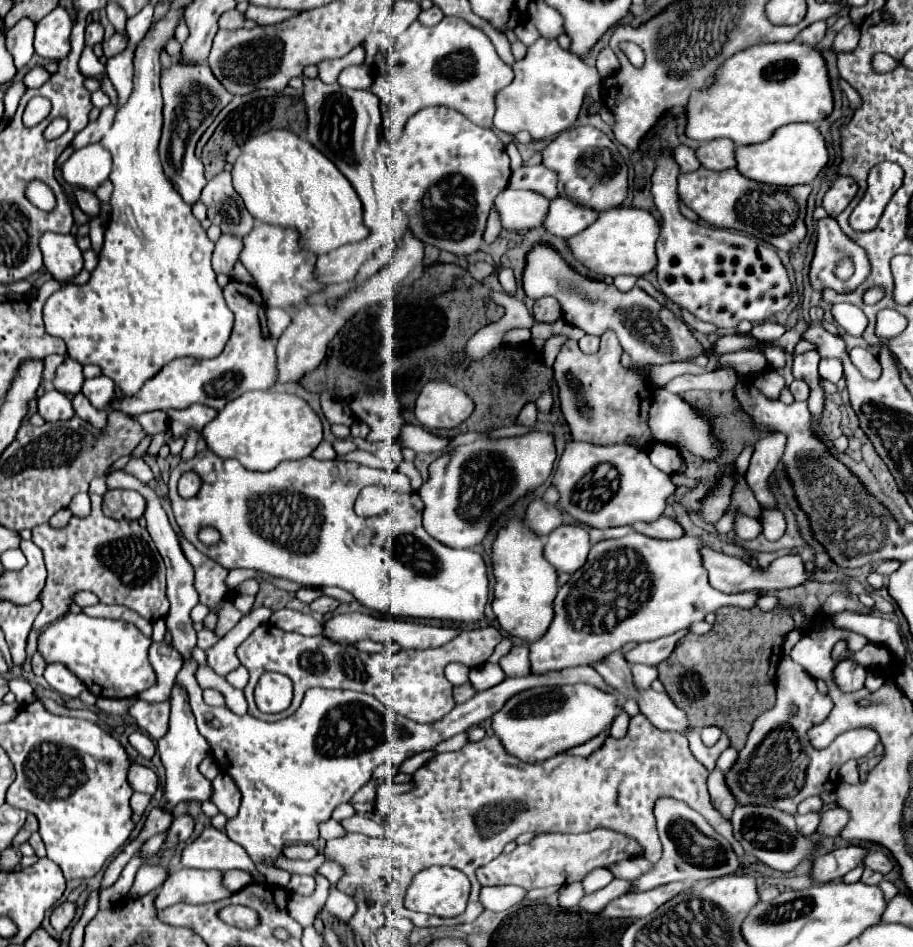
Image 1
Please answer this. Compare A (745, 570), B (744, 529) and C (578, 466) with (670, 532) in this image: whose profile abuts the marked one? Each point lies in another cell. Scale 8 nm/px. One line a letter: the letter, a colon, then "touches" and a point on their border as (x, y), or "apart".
A: apart
B: apart
C: touches (648, 521)

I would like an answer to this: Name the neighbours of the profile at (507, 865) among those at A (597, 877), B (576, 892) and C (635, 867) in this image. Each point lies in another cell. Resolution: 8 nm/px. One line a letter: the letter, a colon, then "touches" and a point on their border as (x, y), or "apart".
A: touches (592, 870)
B: touches (570, 883)
C: touches (624, 859)

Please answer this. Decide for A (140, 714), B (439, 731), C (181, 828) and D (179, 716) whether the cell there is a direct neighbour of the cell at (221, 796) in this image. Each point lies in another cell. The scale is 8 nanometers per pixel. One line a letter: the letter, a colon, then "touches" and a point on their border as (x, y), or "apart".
A: apart
B: touches (238, 789)
C: apart
D: touches (211, 789)

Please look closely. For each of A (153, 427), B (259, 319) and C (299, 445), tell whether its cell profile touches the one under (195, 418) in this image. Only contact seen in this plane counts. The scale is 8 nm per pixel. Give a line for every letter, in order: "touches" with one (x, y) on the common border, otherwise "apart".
A: touches (167, 417)
B: touches (192, 404)
C: touches (208, 422)

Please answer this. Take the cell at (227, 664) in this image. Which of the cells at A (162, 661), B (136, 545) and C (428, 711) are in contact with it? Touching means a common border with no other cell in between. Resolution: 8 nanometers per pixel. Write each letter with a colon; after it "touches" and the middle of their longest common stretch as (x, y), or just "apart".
A: apart
B: apart
C: touches (243, 641)

